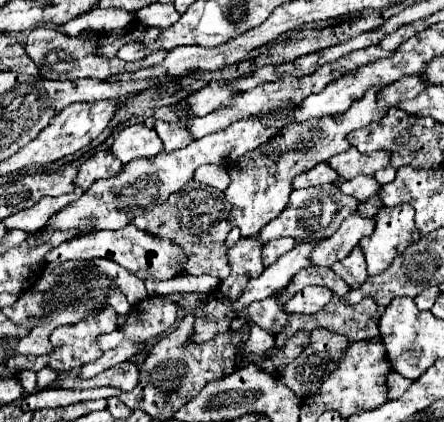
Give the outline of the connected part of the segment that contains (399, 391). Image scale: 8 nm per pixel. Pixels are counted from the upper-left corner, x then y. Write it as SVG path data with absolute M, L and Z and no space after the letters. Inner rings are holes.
M395 371L389 373L389 381L387 383L389 383L389 399L399 399L413 385L411 379L405 379Z

